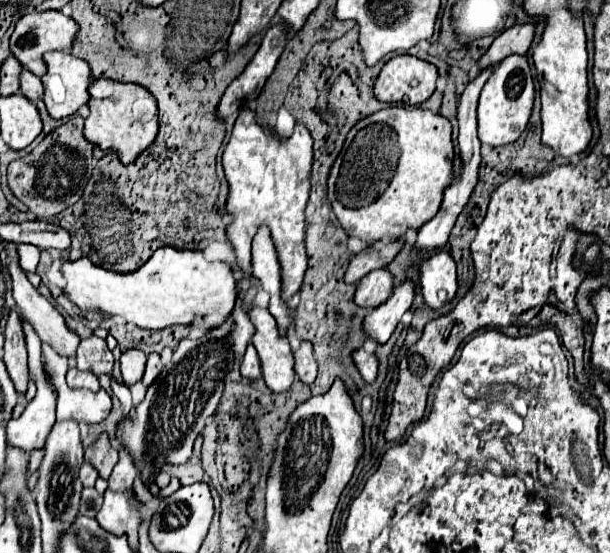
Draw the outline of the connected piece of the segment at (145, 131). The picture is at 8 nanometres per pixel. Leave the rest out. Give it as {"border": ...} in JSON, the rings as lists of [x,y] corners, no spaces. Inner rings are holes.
{"border":[[[93,80],[89,84],[89,116],[85,118],[83,136],[99,146],[101,150],[115,150],[121,162],[131,164],[139,152],[153,144],[157,136],[157,102],[155,98],[137,84],[123,84],[113,80]]]}

